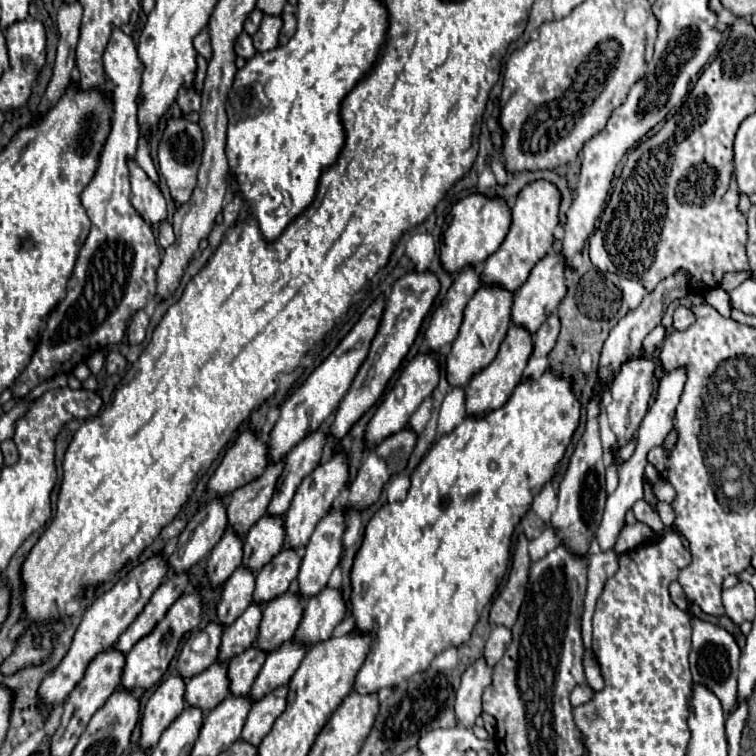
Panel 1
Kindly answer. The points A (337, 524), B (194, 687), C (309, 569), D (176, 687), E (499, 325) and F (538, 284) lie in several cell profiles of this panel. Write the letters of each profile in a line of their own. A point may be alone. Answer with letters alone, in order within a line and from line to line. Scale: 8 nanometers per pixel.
A C
B
D
E
F

